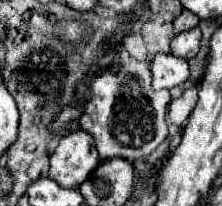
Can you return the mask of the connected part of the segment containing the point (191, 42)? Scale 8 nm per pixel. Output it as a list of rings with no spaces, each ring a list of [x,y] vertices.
[[[199,27],[185,31],[185,33],[177,33],[175,39],[171,41],[171,53],[189,61],[197,55],[199,41],[201,41],[201,29]]]

